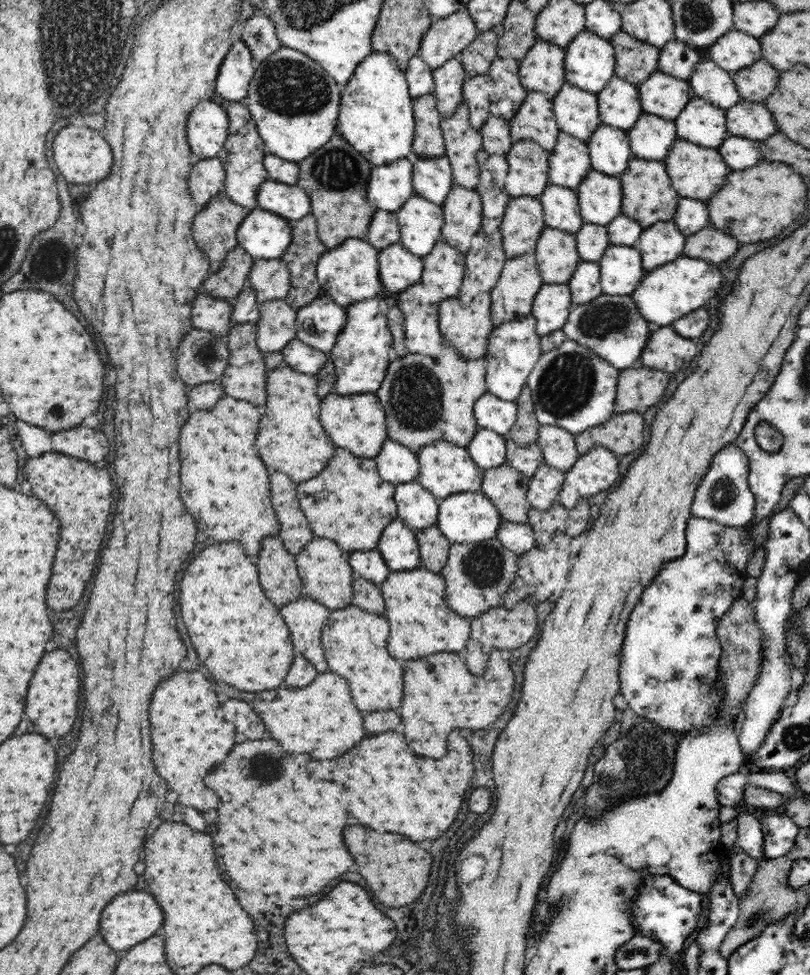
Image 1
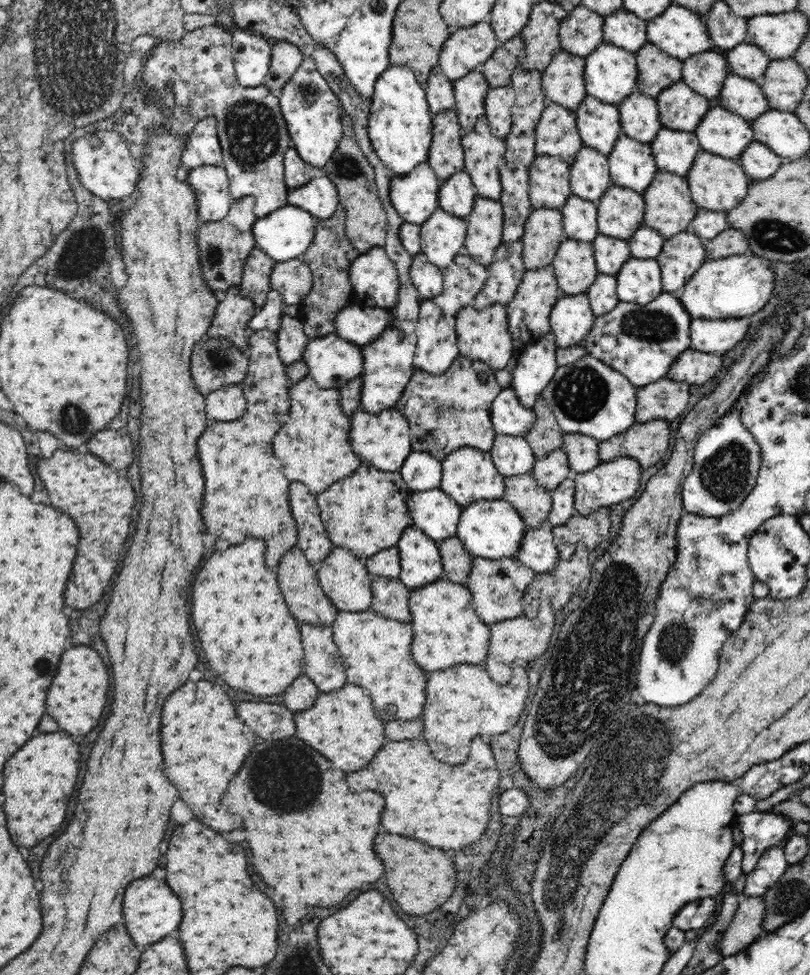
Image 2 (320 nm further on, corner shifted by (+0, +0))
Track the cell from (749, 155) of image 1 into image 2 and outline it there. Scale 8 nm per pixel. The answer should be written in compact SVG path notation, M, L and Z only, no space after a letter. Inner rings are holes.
M755 140L747 146L742 156L739 156L738 162L752 180L764 180L774 176L780 165L786 160L765 144Z

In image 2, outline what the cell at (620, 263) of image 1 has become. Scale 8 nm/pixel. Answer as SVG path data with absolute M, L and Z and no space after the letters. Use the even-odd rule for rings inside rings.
M630 258L617 276L617 297L622 302L644 306L663 292L662 273L657 259Z

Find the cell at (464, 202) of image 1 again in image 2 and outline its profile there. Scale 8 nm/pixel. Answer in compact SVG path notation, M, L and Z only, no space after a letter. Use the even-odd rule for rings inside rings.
M475 198L468 224L465 248L477 263L489 267L503 244L504 209L500 201Z

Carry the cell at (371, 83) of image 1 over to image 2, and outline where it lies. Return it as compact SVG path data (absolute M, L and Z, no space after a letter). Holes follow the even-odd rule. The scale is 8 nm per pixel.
M391 64L379 77L371 98L368 136L379 159L394 174L408 176L415 166L428 160L435 115L430 110L424 86L409 66Z

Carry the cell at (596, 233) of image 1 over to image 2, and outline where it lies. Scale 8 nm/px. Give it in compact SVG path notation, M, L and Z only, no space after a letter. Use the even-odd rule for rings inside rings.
M599 234L592 243L599 274L617 277L624 263L632 258L629 241Z

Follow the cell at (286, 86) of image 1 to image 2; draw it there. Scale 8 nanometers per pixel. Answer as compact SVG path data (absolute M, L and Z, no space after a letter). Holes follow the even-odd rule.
M305 57L298 70L288 80L288 86L279 93L281 113L287 124L287 129L294 147L300 158L316 167L321 173L323 168L331 161L343 137L343 106L339 98L331 90L326 79L320 74L311 57Z

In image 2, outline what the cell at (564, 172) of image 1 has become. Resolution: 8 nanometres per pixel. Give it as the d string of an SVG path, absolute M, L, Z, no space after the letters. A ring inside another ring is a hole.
M584 146L569 167L573 194L598 206L602 195L613 186L608 157Z

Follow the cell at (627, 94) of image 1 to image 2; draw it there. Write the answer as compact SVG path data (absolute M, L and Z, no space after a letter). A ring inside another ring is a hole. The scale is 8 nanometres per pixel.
M636 91L619 105L622 134L638 142L651 144L663 126L657 99Z

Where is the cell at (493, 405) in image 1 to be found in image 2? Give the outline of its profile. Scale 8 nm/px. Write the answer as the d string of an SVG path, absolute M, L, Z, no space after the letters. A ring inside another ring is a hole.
M511 387L501 389L492 402L491 421L496 435L525 437L535 420L533 409L524 406Z

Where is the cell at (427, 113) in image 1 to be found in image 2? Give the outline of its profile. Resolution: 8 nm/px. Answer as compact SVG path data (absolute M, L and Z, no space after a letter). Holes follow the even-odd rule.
M445 110L434 116L432 146L427 163L441 181L465 170L461 138L461 128L454 110Z

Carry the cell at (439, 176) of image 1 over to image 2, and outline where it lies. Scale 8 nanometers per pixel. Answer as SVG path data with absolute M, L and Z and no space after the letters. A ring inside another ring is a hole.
M465 170L460 171L441 181L439 208L458 218L466 219L472 212L476 197L478 194L471 176Z

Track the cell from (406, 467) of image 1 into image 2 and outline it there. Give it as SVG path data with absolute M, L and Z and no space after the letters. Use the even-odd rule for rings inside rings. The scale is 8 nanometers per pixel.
M413 451L400 473L412 492L426 492L441 485L442 465L429 453Z

